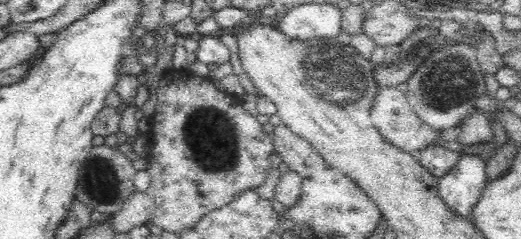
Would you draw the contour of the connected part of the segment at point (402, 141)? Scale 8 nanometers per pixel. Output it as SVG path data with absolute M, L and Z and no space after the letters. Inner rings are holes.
M379 88L376 99L370 108L370 118L374 127L388 143L396 146L401 152L415 154L433 145L440 138L441 131L436 131L412 110L405 94L397 88Z

